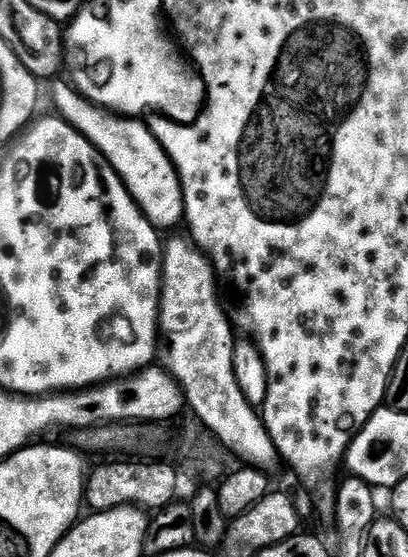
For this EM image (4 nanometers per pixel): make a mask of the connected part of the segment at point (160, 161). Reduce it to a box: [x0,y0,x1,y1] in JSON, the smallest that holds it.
[49,78,186,230]

